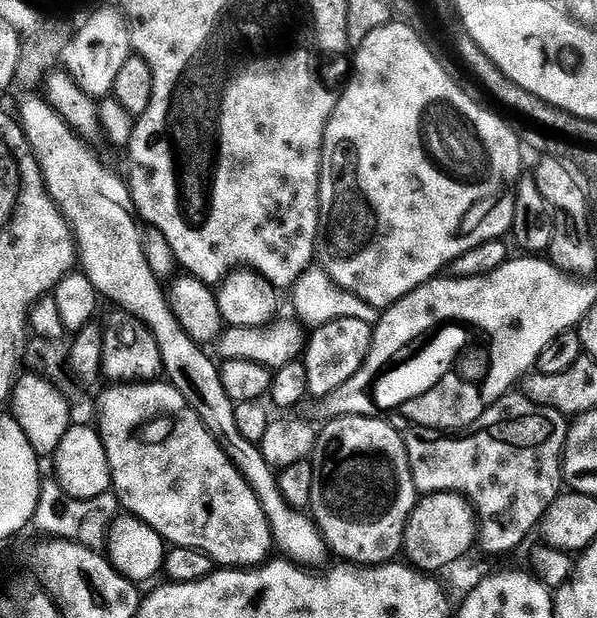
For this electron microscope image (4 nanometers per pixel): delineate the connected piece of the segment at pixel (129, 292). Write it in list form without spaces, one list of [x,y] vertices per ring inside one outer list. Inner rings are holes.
[[[26,93],[18,101],[16,120],[34,152],[34,159],[46,180],[46,189],[62,216],[66,218],[76,242],[81,272],[96,287],[103,298],[115,301],[126,313],[131,313],[156,339],[162,356],[162,373],[188,399],[210,433],[222,442],[234,465],[252,487],[264,515],[270,521],[270,532],[275,546],[283,549],[285,556],[300,563],[318,561],[328,555],[328,546],[322,532],[305,512],[290,508],[278,490],[278,473],[264,459],[255,442],[244,439],[240,423],[236,423],[235,401],[224,391],[221,368],[215,358],[205,353],[203,346],[194,341],[180,327],[170,309],[167,290],[163,282],[148,267],[142,246],[143,230],[138,229],[136,213],[131,208],[130,191],[122,181],[77,137],[71,126],[59,117],[45,96]]]

